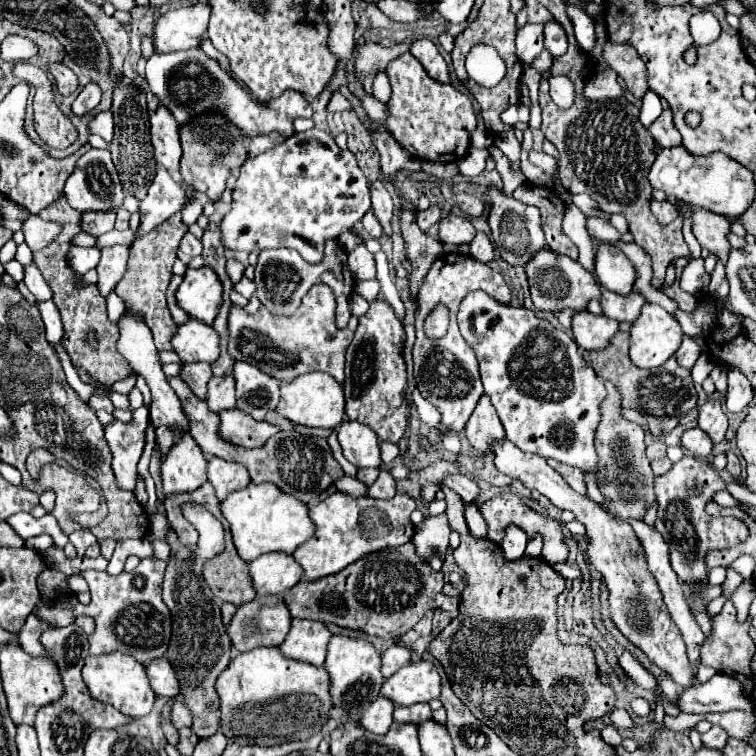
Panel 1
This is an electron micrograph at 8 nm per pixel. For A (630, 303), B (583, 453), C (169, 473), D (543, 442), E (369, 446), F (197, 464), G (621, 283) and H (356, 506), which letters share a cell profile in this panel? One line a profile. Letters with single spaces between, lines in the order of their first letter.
A
B D
C F
E
G
H

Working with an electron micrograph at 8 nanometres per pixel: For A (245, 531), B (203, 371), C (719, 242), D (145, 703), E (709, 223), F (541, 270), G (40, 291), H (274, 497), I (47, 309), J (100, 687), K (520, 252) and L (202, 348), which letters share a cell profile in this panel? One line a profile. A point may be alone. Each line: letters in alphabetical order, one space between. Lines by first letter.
A H
B
C E
D J
F
G
I
K
L

